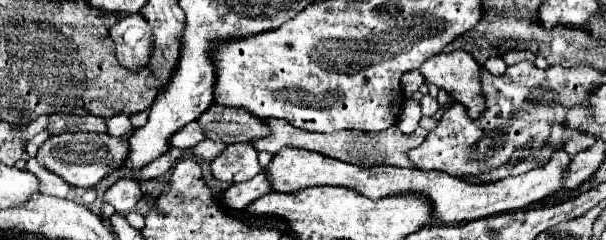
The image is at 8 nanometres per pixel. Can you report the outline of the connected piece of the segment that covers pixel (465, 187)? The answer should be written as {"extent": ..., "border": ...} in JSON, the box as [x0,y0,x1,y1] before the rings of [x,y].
{"extent":[266,148,572,224],"border":[[[286,148],[284,152],[276,154],[272,162],[268,164],[266,172],[272,182],[272,188],[276,192],[296,192],[304,188],[316,188],[316,186],[342,186],[350,188],[354,192],[360,192],[362,196],[370,200],[380,200],[386,196],[422,196],[430,200],[430,218],[436,224],[464,224],[472,222],[484,216],[496,216],[502,212],[520,210],[524,206],[530,206],[532,202],[544,200],[546,196],[556,194],[564,184],[564,174],[568,172],[568,166],[572,162],[572,156],[564,150],[558,150],[550,156],[550,160],[534,170],[528,170],[520,176],[510,176],[504,180],[488,182],[488,184],[472,184],[464,178],[446,174],[442,170],[418,170],[418,168],[400,168],[400,166],[356,166],[342,160],[328,158],[318,152],[300,150],[300,148]]]}

